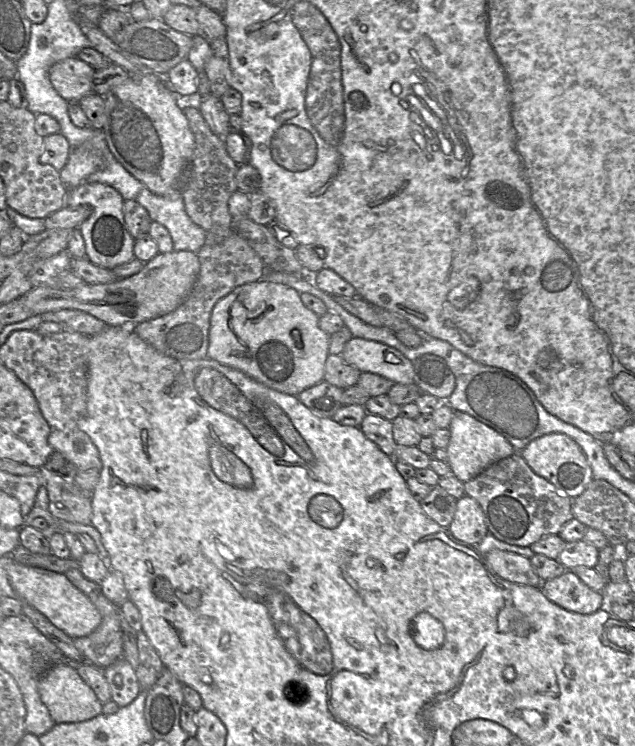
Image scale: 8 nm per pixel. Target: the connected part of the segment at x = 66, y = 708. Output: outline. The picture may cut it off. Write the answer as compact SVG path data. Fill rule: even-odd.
M69 662L59 663L42 675L38 683L38 692L56 724L83 722L103 714L103 704Z

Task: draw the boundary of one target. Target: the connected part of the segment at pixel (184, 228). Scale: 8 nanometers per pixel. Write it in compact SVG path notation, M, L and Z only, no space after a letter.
M144 186L135 200L148 211L152 221L167 228L175 251L197 253L204 246L206 231L187 215L180 187L168 195L157 195Z

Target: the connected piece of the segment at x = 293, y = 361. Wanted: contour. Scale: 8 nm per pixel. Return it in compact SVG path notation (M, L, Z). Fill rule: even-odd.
M261 279L236 287L215 304L210 317L207 357L218 361L225 366L239 370L252 379L272 389L290 395L298 395L303 390L324 380L326 359L329 356L329 339L329 335L319 326L319 317L303 304L300 298L300 293L298 291L282 283L276 283L267 279Z

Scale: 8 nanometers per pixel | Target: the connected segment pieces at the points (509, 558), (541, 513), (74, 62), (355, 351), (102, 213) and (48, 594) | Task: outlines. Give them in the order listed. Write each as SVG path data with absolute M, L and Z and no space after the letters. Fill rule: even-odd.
M492 550L485 557L493 572L506 581L531 587L540 587L543 582L533 570L530 559L522 555Z
M514 453L489 465L477 476L464 482L465 495L475 499L484 513L488 533L497 540L510 545L530 547L542 537L556 535L561 528L573 518L572 500L561 494L554 485L537 475L526 463L521 453Z
M71 57L52 65L49 69L49 79L58 94L72 103L94 93L94 73L92 66L77 57Z
M352 337L340 355L347 364L361 372L379 374L394 383L414 383L412 361L382 342Z
M83 182L77 187L68 190L66 195L66 206L76 207L80 205L88 205L92 208L91 215L78 227L85 242L86 258L93 264L102 268L112 270L116 266L127 263L134 258L134 242L124 221L123 202L121 194L113 187L98 182Z
M12 556L8 557L5 571L16 596L45 615L54 626L68 636L88 636L100 625L102 615L99 610L65 574L20 564Z

